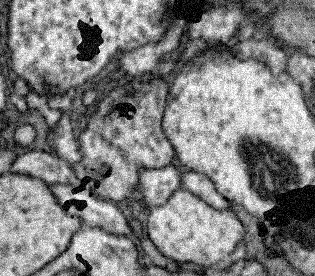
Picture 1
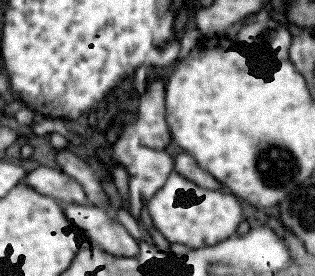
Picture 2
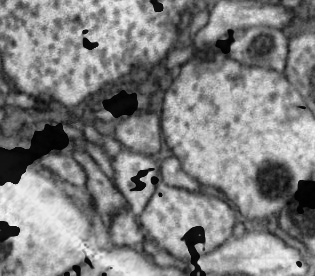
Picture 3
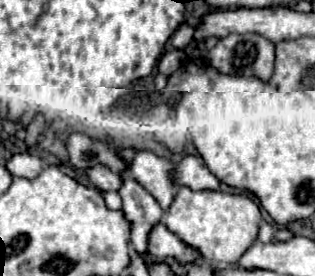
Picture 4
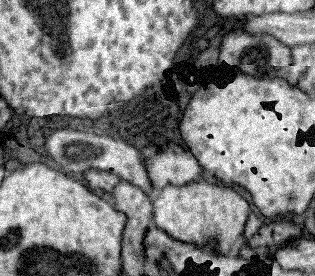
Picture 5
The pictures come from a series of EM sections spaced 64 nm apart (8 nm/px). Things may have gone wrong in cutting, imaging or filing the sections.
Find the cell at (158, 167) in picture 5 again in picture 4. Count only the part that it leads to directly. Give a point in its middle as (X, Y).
(191, 171)

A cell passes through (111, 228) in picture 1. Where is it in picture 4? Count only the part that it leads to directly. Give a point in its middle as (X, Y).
(163, 244)

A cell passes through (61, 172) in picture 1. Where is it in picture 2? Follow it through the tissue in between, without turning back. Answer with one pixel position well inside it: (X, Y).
(66, 189)

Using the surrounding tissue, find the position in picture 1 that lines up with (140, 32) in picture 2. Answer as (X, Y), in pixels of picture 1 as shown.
(140, 17)

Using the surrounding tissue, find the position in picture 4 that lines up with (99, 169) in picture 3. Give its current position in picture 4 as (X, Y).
(126, 174)

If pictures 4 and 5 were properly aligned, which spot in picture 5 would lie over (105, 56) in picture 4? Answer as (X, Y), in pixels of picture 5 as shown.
(117, 58)

